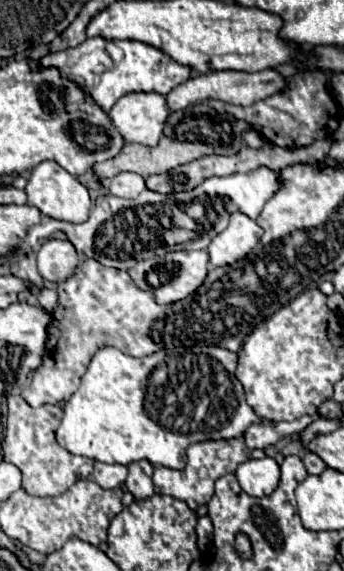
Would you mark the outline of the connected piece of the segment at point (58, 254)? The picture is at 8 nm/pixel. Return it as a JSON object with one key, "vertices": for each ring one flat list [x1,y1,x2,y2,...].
{"vertices":[[49,240,37,254,39,274,49,282,67,280,79,264,79,256,71,242]]}

